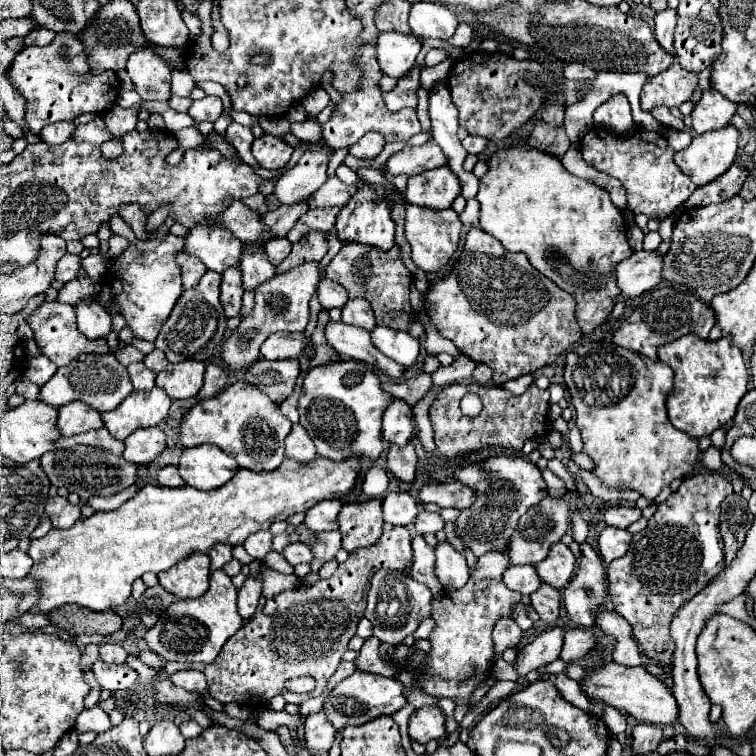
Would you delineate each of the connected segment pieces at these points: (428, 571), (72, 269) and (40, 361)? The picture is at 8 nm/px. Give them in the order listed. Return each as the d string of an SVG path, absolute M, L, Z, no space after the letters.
M422 536L412 538L412 550L414 550L414 564L410 568L412 578L416 582L426 584L434 596L442 594L442 586L438 586L438 578L434 578L434 550L424 542Z
M64 254L64 258L56 266L56 280L60 282L70 282L76 278L80 268L80 256L76 254Z
M36 356L32 360L28 360L28 368L26 368L26 378L30 382L34 382L36 386L44 386L50 376L54 376L58 366L54 366L54 362L50 362L46 356Z

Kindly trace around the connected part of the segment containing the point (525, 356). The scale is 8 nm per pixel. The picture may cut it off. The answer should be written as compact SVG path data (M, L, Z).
M473 227L465 235L464 252L460 254L452 274L434 282L426 294L426 310L440 336L452 340L456 348L476 364L486 364L492 368L492 384L496 386L524 374L534 374L536 370L552 364L560 354L580 340L582 332L574 316L574 306L574 298L532 268L524 254L506 252L496 238L478 227Z

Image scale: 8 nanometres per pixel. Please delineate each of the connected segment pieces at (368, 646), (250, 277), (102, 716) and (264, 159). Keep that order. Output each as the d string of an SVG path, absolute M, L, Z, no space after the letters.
M374 636L364 640L364 646L356 658L356 670L374 672L374 674L382 674L382 676L396 676L396 666L392 666L390 662L382 660L378 656L378 646L380 646L380 642Z
M250 246L250 250L246 250L246 254L242 254L240 272L244 278L244 288L254 290L254 288L258 288L258 284L272 278L276 274L276 268L268 262L264 248Z
M94 706L94 708L90 708L90 710L86 710L86 712L82 712L82 714L78 716L74 730L76 730L78 734L88 732L88 730L106 732L106 730L110 730L110 726L112 726L112 724L110 724L108 714L106 714L100 706Z
M264 134L262 138L254 140L252 144L252 154L258 160L258 164L262 168L268 170L280 170L286 166L286 162L290 160L294 148L290 144L286 144L282 138Z

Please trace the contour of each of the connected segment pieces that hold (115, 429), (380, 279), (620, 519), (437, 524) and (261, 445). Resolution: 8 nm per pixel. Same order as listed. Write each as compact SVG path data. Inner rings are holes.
M158 386L146 392L134 390L116 410L104 412L102 420L112 436L124 440L138 428L158 426L170 408L172 400Z
M344 244L342 250L332 258L332 262L326 266L326 278L342 284L348 290L350 298L366 298L376 314L378 326L388 326L394 330L408 330L414 312L408 300L410 294L410 282L412 274L400 260L400 248L394 246L392 250L384 252L374 246L362 246L362 244Z
M610 506L606 510L606 524L614 528L628 528L632 522L636 522L642 516L640 508L624 508L624 506Z
M420 512L418 518L414 520L414 526L416 526L416 532L418 534L428 534L428 532L438 532L444 528L444 520L438 512Z
M240 380L230 384L216 396L196 402L180 424L180 440L186 448L198 446L198 444L214 444L226 454L230 454L232 458L236 458L236 462L242 468L248 468L252 472L270 472L270 470L276 470L284 460L284 438L290 434L290 430L292 430L292 422L280 412L280 406L272 402L266 394L250 386L248 382Z

